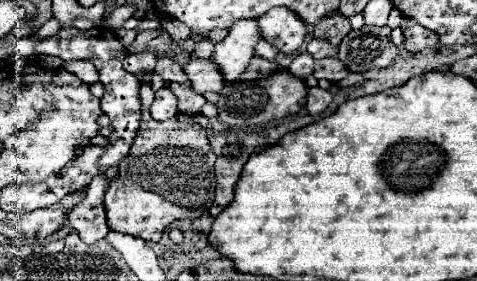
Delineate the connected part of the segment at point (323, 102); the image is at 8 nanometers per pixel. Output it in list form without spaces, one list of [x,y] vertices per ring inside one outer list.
[[[320,86],[308,88],[306,108],[308,108],[310,114],[318,114],[318,112],[326,110],[330,102],[332,102],[332,92],[330,92],[330,90],[324,90],[324,88],[320,88]]]

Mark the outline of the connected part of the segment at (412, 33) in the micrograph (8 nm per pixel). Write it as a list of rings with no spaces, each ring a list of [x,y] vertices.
[[[406,22],[404,26],[404,48],[410,52],[422,52],[426,48],[436,48],[438,44],[438,36],[434,36],[434,32],[430,32],[428,28],[422,28],[416,22]]]

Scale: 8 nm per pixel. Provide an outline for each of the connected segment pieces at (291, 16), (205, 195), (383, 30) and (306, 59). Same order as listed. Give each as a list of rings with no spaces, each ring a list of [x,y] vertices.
[[[286,6],[272,8],[270,12],[262,14],[258,24],[262,28],[262,36],[284,54],[296,52],[308,36],[308,26],[304,20]]]
[[[178,114],[166,122],[154,120],[150,128],[140,124],[128,156],[118,164],[116,180],[108,184],[104,194],[108,226],[120,234],[158,242],[174,220],[200,218],[214,202],[214,162],[216,156],[210,150],[206,128],[196,116]]]
[[[362,26],[360,30],[350,30],[350,34],[340,42],[338,58],[352,72],[368,72],[372,68],[386,68],[398,56],[398,46],[390,40],[390,32],[392,30],[388,26]]]
[[[302,52],[294,58],[294,62],[290,64],[290,72],[300,76],[300,78],[306,78],[314,72],[314,58],[308,54],[308,52]]]

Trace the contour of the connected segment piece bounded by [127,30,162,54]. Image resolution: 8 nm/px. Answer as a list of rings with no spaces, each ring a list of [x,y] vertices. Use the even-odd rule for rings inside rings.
[[[145,30],[137,34],[134,42],[127,48],[129,54],[138,54],[146,50],[149,40],[159,36],[162,30]]]

